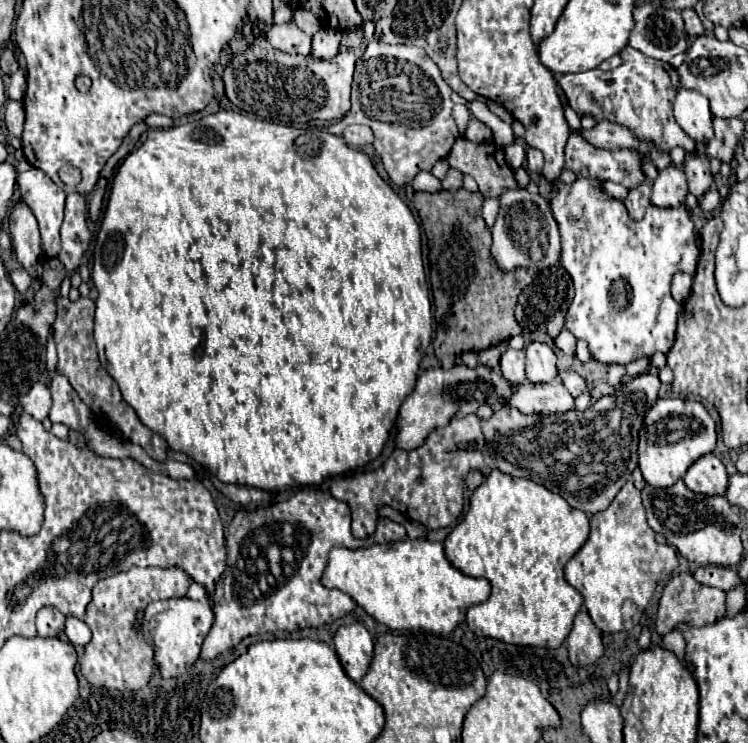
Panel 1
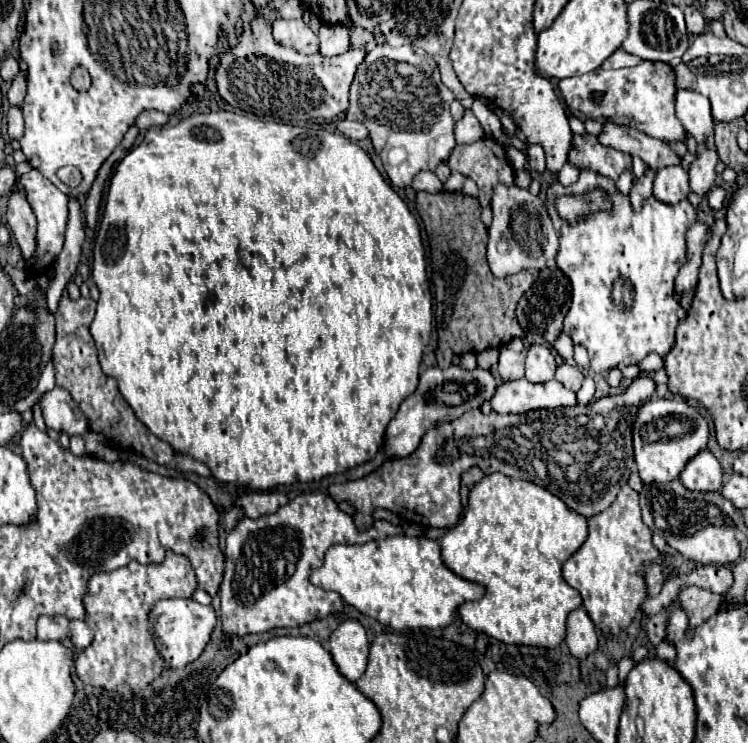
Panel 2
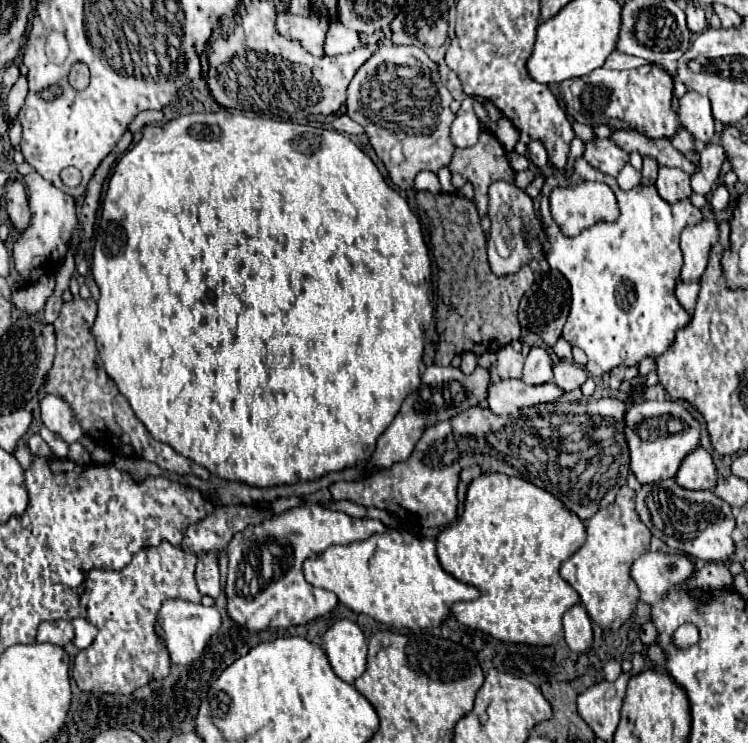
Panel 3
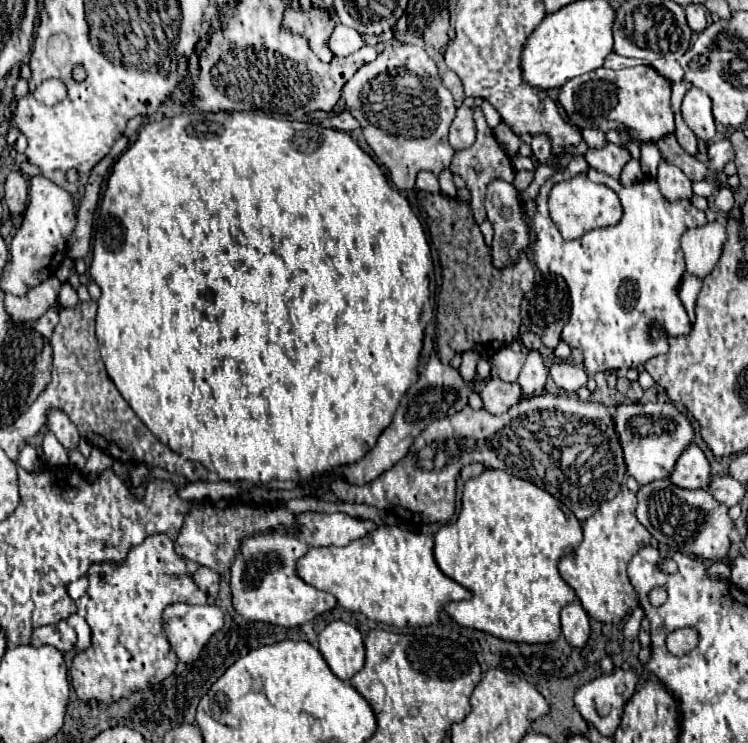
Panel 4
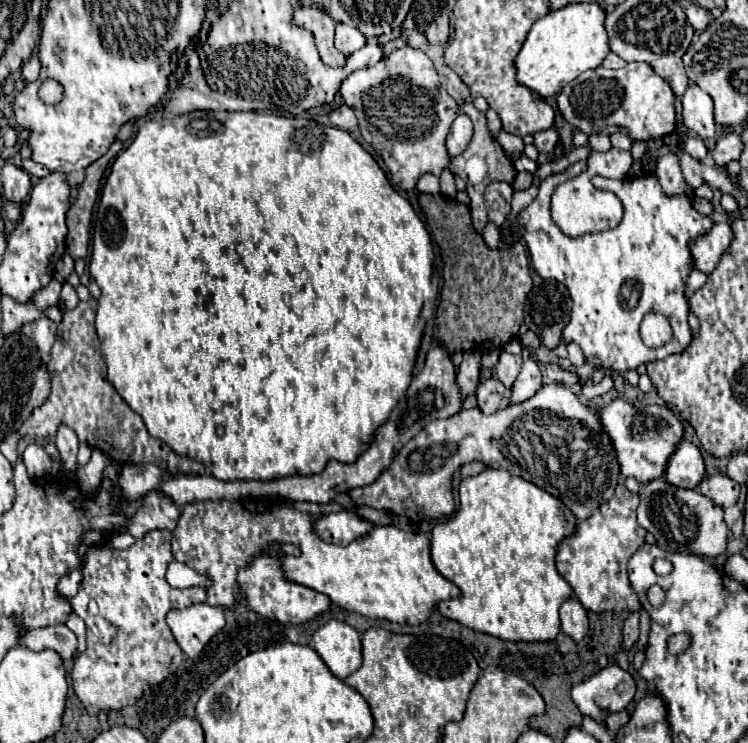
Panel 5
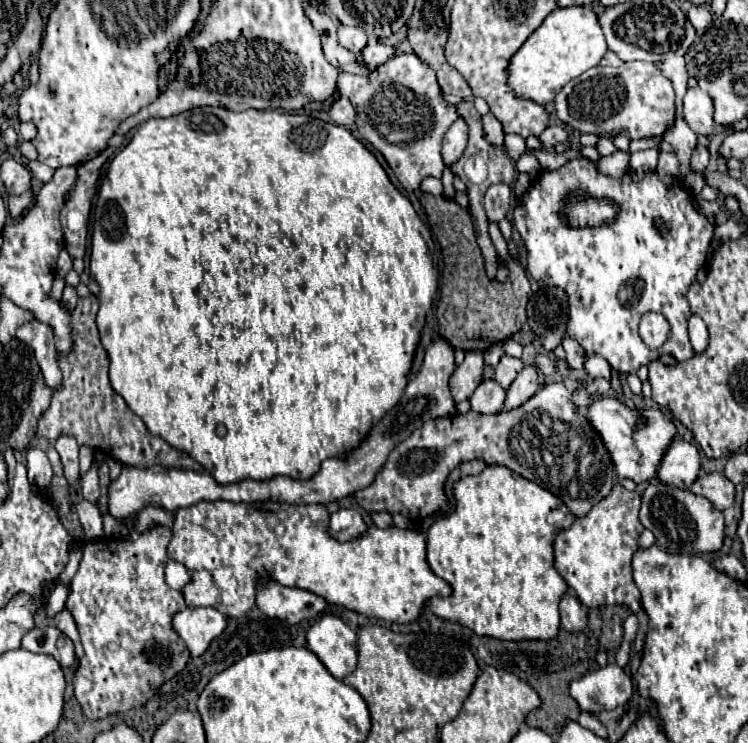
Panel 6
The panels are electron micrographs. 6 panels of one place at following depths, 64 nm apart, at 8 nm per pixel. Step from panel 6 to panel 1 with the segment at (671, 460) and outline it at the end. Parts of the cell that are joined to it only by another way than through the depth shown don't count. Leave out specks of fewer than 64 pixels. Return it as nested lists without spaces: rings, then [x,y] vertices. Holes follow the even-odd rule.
[[[704,454],[700,456],[684,474],[684,484],[692,488],[692,492],[700,494],[724,494],[728,486],[728,474],[720,458],[714,454]]]

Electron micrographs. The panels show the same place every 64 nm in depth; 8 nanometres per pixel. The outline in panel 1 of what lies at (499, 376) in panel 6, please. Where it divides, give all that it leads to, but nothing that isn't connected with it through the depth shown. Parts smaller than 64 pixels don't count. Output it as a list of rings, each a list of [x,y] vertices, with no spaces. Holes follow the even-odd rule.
[[[508,348],[500,358],[500,368],[502,368],[502,376],[510,384],[526,382],[526,376],[524,376],[524,350]]]

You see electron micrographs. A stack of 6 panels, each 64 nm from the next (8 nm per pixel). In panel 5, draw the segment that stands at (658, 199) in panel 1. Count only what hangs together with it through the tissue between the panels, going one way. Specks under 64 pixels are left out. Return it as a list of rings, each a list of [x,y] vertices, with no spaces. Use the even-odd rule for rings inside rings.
[[[668,152],[662,158],[658,158],[656,176],[658,176],[666,194],[690,194],[692,192],[682,178],[680,162],[678,162],[678,156],[674,152]]]

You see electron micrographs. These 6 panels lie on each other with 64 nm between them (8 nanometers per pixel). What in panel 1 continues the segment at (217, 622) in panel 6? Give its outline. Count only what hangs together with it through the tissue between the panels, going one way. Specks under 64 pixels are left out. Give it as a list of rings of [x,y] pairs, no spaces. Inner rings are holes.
[[[170,598],[152,602],[146,608],[144,622],[148,624],[148,632],[152,636],[154,658],[158,662],[158,670],[162,676],[180,676],[184,674],[200,656],[202,642],[206,640],[212,624],[214,612],[208,602],[196,602],[190,598]]]

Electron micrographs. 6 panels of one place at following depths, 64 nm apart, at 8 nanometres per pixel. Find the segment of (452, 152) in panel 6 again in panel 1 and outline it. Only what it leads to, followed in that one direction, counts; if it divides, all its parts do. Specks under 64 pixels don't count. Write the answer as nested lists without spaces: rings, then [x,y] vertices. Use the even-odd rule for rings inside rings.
[[[470,118],[468,128],[464,130],[462,138],[472,140],[472,142],[484,142],[484,140],[492,140],[492,132],[490,132],[490,128],[488,128],[488,126],[484,126],[480,120]]]

